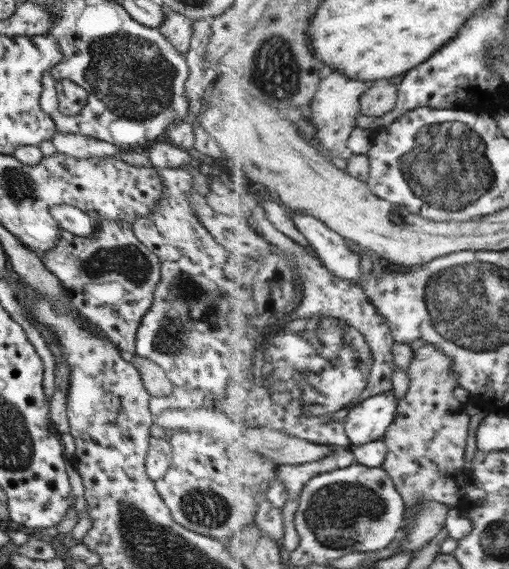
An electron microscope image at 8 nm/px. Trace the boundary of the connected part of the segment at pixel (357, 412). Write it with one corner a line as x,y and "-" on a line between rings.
392,390
357,402
345,421
345,429
353,445
383,439
395,421
399,400

